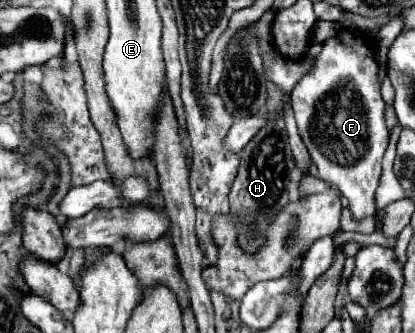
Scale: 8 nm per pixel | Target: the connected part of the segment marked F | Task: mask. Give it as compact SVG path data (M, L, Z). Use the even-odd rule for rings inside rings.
M339 31L323 43L315 69L295 85L293 111L299 135L317 167L319 179L335 185L349 199L355 219L375 213L381 159L389 145L385 103L379 93L375 41L363 31Z

